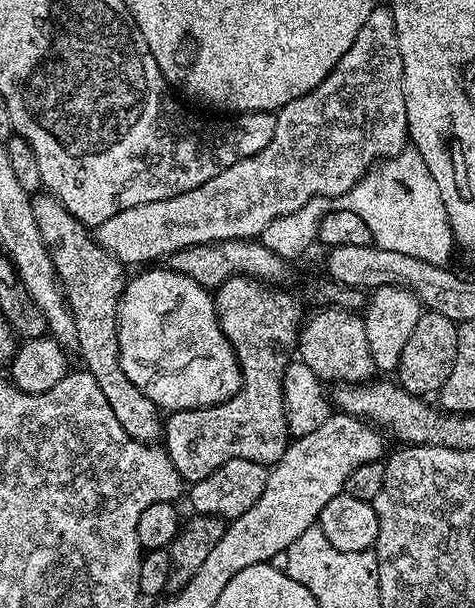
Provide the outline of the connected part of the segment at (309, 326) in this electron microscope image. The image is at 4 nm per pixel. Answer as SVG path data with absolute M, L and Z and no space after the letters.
M325 307L322 310L322 313L315 314L310 321L308 318L298 332L296 352L299 354L299 360L307 363L307 367L311 367L311 371L315 371L315 375L323 383L333 381L332 383L342 385L360 385L368 382L374 376L375 368L364 331L364 316L336 307Z

